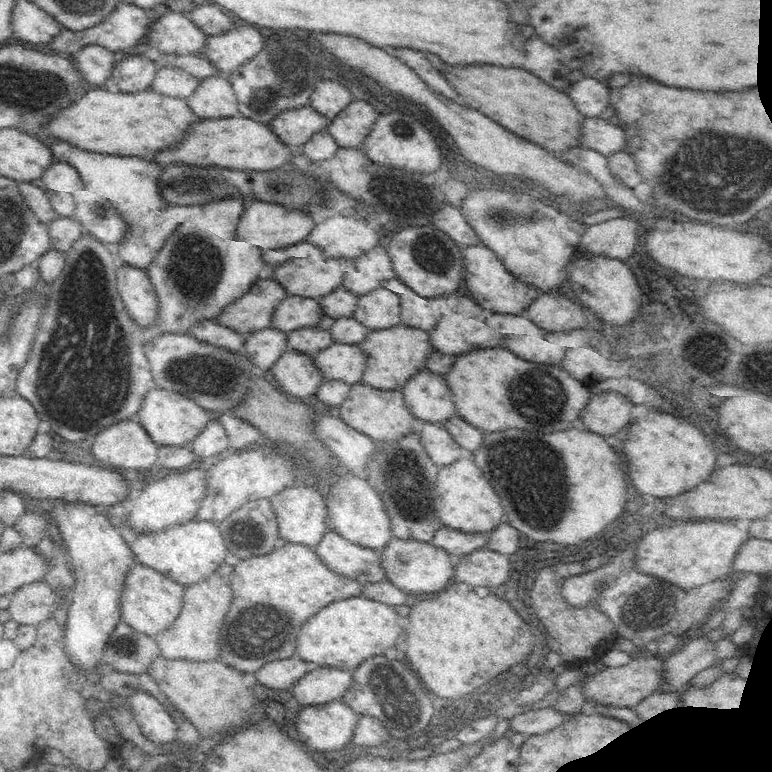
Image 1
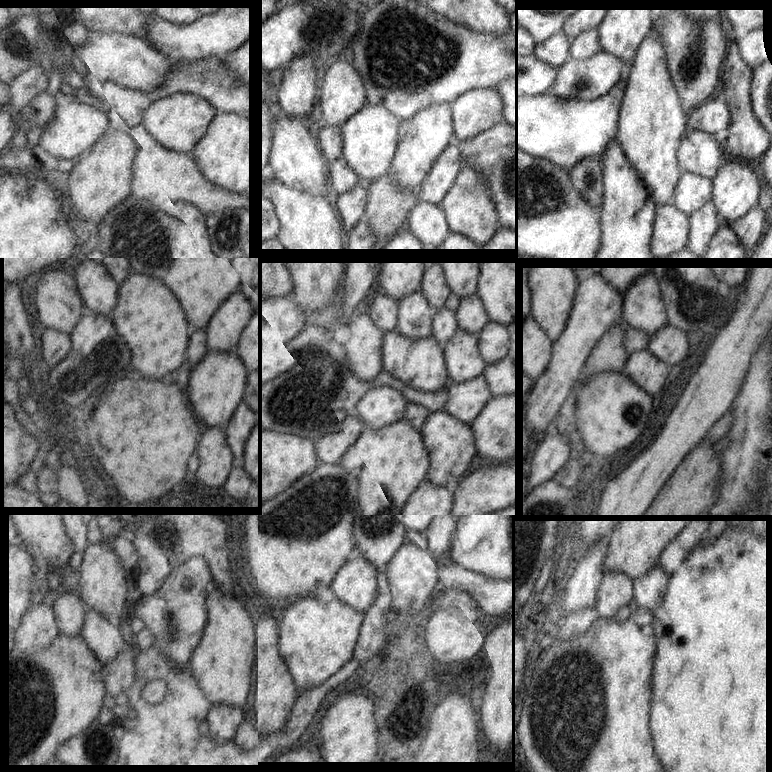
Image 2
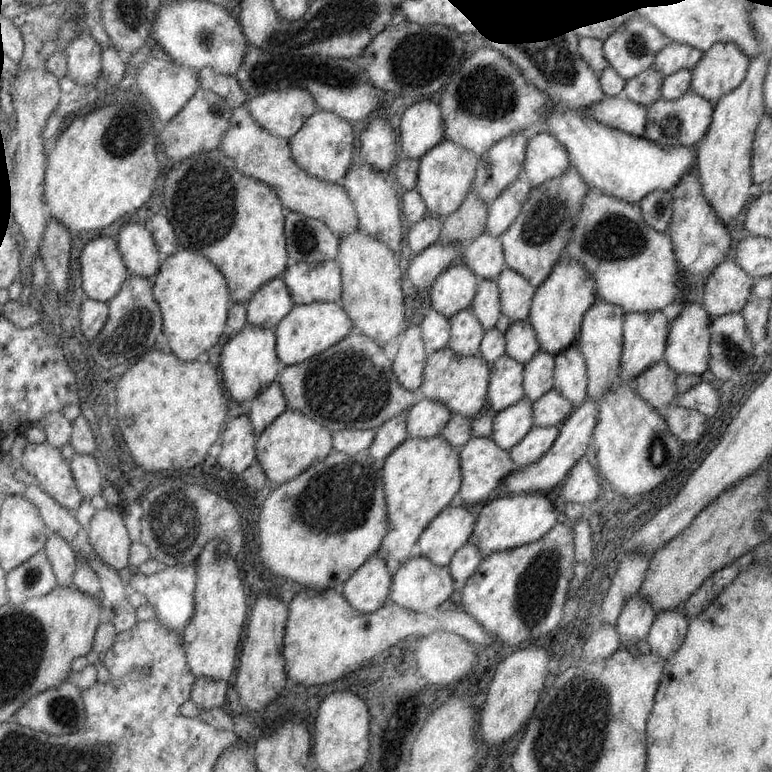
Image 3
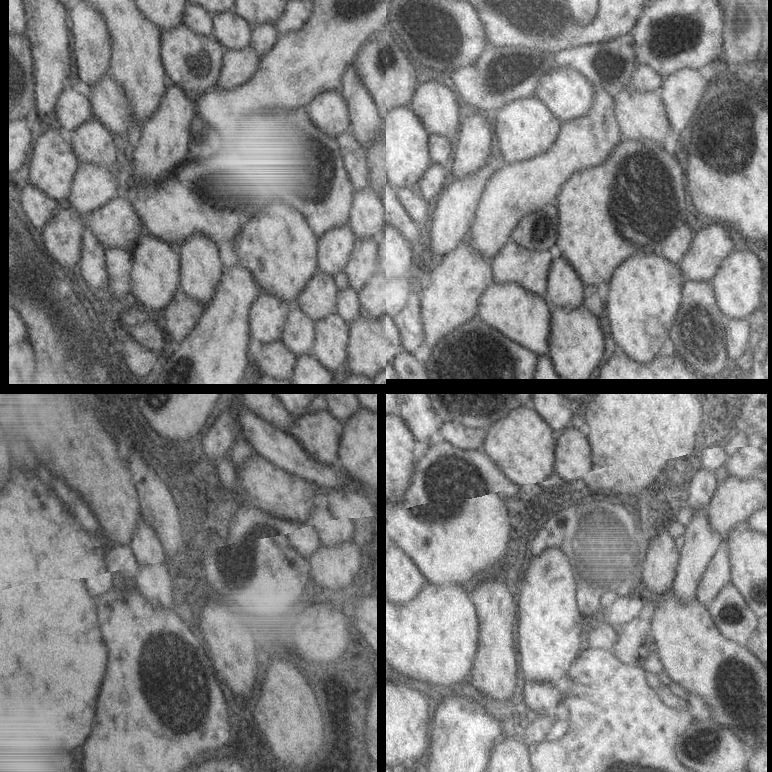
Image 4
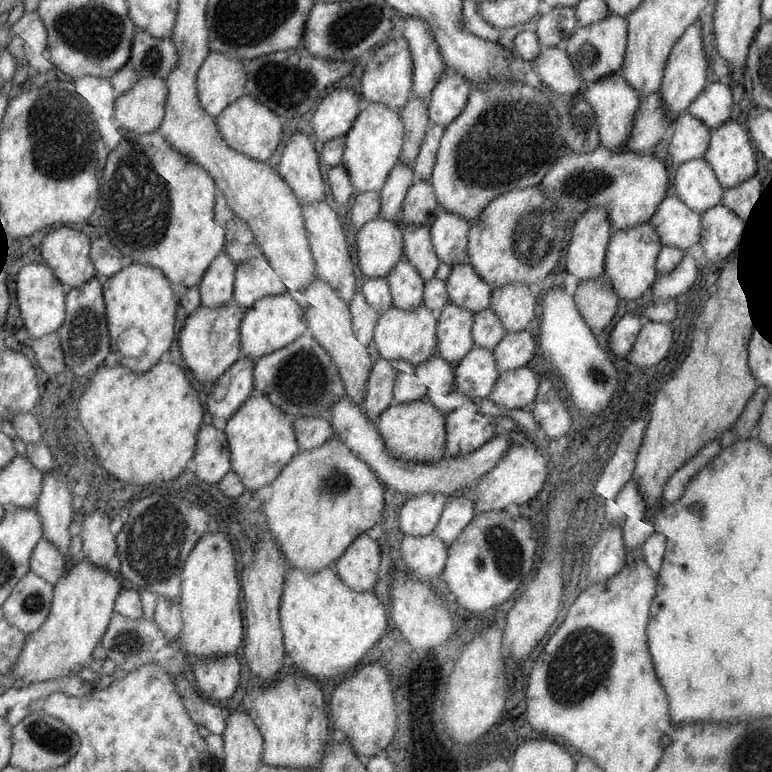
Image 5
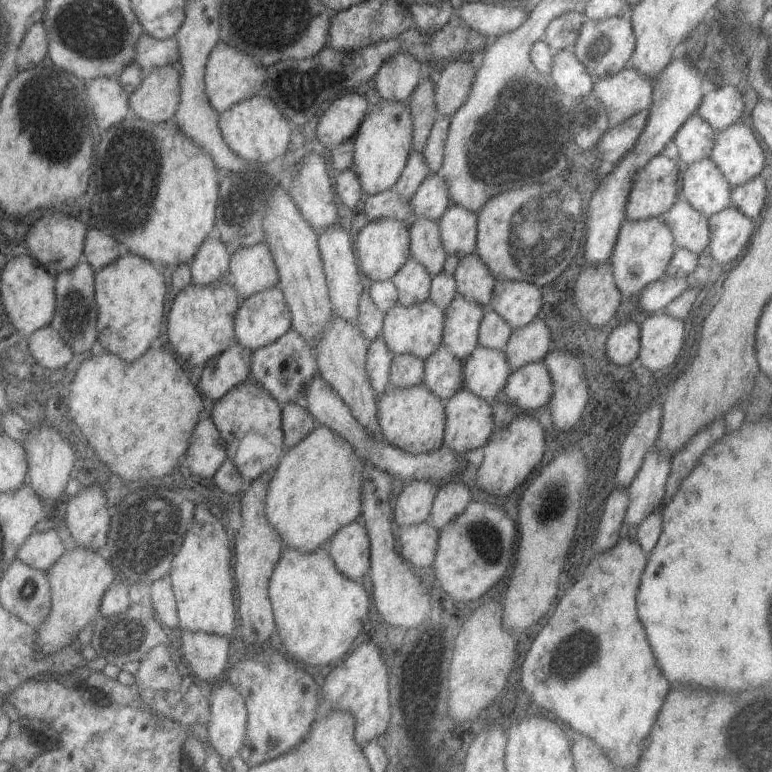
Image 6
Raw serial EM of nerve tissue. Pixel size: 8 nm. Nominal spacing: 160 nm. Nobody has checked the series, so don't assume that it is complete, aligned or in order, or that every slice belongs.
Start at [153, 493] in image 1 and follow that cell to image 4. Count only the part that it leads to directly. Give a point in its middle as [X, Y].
[457, 208]

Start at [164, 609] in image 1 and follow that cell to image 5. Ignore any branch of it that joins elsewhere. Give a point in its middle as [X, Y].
[220, 80]

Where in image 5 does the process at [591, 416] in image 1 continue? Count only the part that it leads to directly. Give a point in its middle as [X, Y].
[358, 566]

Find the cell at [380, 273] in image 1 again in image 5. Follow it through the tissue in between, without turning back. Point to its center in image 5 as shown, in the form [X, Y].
[515, 349]

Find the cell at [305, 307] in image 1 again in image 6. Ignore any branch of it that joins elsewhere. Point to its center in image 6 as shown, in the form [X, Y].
[458, 226]

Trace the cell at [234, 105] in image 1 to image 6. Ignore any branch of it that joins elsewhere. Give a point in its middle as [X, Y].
[690, 229]

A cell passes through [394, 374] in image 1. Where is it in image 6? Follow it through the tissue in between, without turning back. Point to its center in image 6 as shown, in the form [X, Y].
[418, 330]

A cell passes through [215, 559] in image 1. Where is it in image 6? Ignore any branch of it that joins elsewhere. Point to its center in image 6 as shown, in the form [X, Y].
[253, 129]

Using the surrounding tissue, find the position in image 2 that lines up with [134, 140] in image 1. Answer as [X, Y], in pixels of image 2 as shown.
[634, 155]

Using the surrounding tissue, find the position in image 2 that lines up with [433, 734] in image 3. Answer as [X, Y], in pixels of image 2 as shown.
[442, 710]

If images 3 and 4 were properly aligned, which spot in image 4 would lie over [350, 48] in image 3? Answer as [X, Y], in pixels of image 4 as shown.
[517, 34]

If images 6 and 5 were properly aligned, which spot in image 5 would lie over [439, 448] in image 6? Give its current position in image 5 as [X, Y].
[446, 453]

